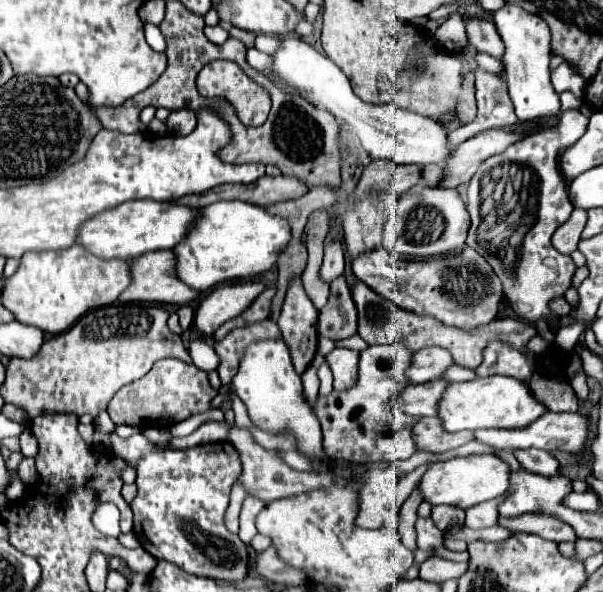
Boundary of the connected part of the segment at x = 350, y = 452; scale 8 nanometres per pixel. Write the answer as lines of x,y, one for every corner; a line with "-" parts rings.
371,345
359,353
359,371
353,387
331,391
327,397
319,395
315,401
315,415
323,429
325,453
333,459
351,463
379,463
409,459
417,447
411,439
415,417
399,415
391,399
399,389
407,387
405,369
411,363
411,351
403,345

